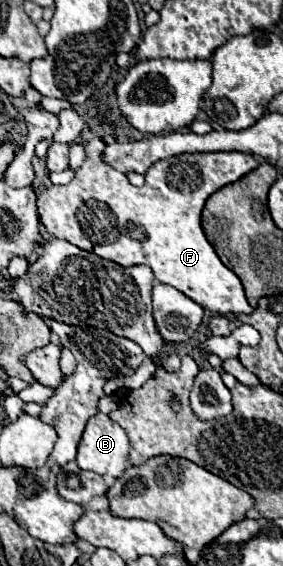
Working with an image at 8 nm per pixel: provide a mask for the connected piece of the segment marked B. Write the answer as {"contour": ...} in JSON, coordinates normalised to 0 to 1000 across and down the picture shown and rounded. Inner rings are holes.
{"contour":[[[343,728],[314,739],[279,781],[272,820],[286,830],[322,830],[357,841],[420,845],[456,813],[456,774],[442,760],[385,735]]]}

